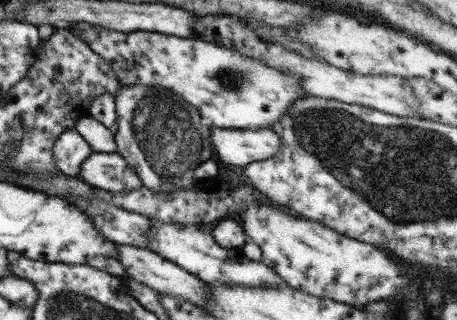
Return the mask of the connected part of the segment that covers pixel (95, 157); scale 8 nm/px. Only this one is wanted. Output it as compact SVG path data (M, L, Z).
M93 151L81 163L76 178L112 194L132 191L141 186L136 172L117 152L106 154Z

